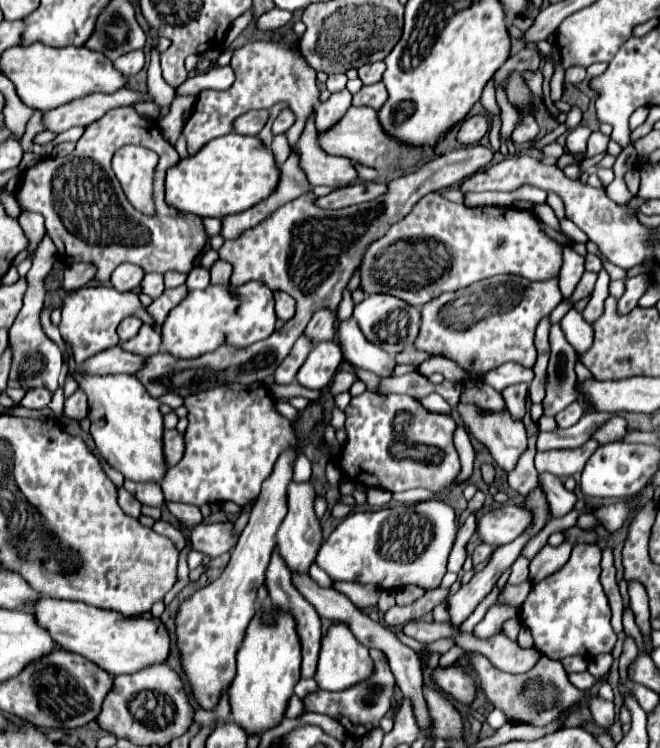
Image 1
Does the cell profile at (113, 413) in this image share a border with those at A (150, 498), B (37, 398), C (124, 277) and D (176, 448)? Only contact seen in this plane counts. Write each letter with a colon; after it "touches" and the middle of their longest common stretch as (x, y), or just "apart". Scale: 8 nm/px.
A: touches (141, 481)
B: apart
C: apart
D: touches (162, 449)

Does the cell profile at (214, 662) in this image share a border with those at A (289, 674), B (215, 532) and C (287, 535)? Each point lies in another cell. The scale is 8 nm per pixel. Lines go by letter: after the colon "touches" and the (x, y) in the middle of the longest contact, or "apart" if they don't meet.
A: touches (238, 649)
B: touches (235, 544)
C: touches (285, 514)

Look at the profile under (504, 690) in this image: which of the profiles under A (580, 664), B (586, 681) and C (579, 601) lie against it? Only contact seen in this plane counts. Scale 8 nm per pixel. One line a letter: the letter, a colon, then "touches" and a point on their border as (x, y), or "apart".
A: touches (563, 667)
B: touches (573, 684)
C: touches (550, 657)

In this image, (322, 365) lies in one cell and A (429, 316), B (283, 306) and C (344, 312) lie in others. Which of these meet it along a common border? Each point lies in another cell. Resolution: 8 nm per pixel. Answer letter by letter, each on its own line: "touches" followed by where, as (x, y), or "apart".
A: apart
B: apart
C: apart

